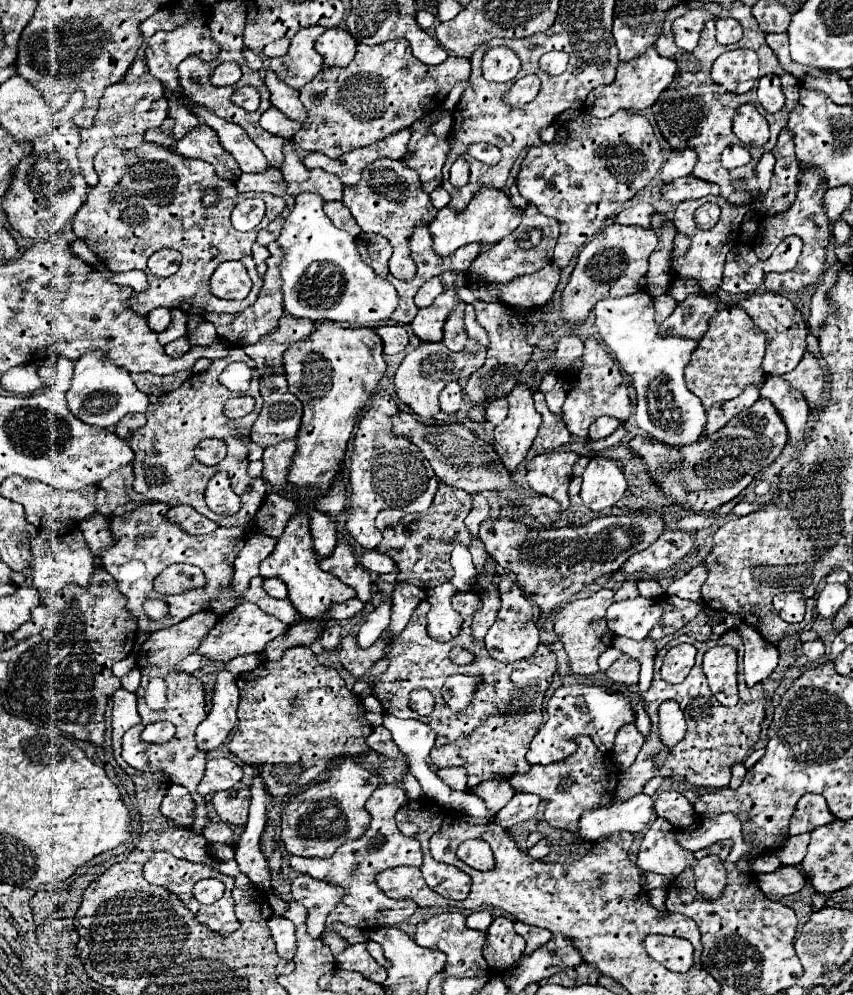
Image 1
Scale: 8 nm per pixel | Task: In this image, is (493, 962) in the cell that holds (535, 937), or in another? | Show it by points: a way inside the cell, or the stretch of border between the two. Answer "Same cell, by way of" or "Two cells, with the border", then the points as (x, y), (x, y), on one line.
Two cells, with the border (515, 922), (516, 932), (525, 940), (525, 950), (523, 955)

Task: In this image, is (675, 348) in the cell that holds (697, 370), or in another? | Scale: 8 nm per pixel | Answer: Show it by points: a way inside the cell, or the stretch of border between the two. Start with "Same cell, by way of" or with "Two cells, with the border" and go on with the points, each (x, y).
Two cells, with the border (699, 340), (698, 347), (692, 354), (687, 368), (684, 370), (684, 380), (688, 390), (691, 390), (700, 398), (702, 406), (707, 411)

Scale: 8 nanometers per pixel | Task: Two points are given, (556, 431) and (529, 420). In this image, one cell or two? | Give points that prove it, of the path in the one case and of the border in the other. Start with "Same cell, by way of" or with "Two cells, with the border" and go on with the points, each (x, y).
Two cells, with the border (531, 448), (532, 444), (534, 443), (534, 440), (536, 439), (541, 424), (541, 416), (538, 414), (538, 412), (536, 412), (535, 409), (534, 394)

